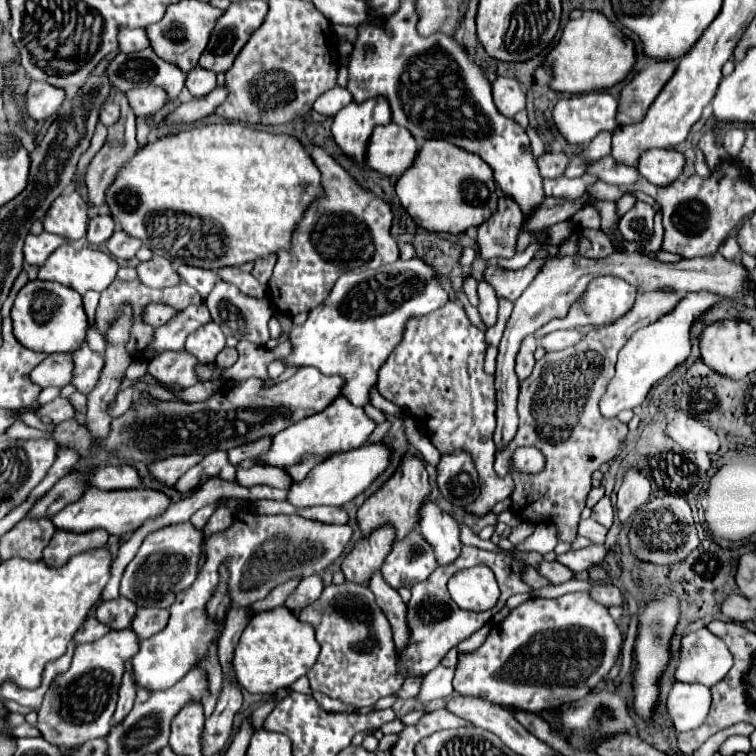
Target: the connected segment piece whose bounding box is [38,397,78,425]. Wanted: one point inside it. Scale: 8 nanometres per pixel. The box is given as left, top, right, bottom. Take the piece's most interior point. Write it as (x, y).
(60, 409)

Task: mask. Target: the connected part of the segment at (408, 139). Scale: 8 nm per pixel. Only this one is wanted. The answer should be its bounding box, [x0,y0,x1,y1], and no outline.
[366,123,418,177]

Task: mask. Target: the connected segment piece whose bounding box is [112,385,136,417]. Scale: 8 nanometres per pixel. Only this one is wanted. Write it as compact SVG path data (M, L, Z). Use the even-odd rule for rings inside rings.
M134 385L122 387L122 391L120 391L120 395L118 395L118 399L116 399L114 407L112 407L112 415L114 415L114 417L120 417L122 413L128 411L128 407L130 407L132 401L134 401L134 393L136 393Z

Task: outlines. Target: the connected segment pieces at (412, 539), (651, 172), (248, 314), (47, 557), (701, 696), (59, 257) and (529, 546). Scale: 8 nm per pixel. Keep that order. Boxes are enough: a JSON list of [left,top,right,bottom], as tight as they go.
[[382,531,438,591],[638,149,684,185],[206,281,272,345],[42,529,108,565],[668,683,710,733],[38,243,118,295],[516,523,558,555]]

